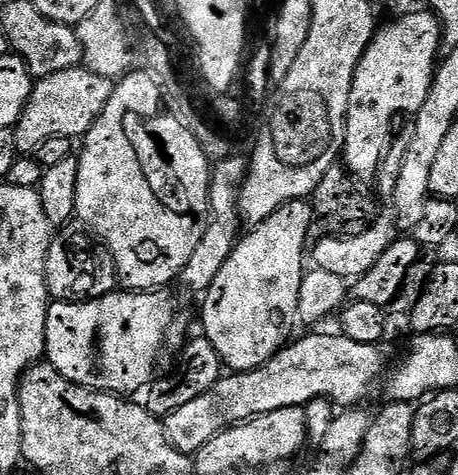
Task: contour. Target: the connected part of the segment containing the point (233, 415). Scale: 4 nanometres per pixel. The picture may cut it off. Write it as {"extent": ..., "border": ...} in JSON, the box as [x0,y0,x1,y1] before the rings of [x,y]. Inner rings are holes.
{"extent":[164,333,385,455],"border":[[[334,333],[298,336],[292,343],[282,347],[266,365],[249,369],[246,373],[233,371],[222,376],[207,392],[199,395],[199,399],[191,399],[191,403],[179,407],[179,411],[164,418],[169,442],[179,452],[195,455],[211,438],[230,429],[232,425],[240,425],[242,421],[279,411],[283,407],[304,407],[316,397],[327,397],[341,407],[353,407],[361,403],[385,373],[382,346],[359,343]]]}

